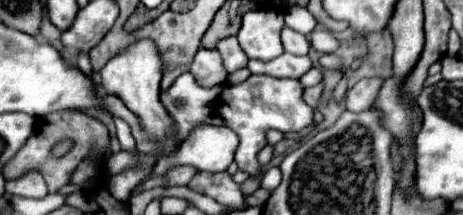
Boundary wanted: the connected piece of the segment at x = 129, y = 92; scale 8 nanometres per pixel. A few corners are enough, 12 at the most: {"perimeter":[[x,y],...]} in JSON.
{"perimeter":[[139,40],[101,68],[101,84],[123,98],[145,132],[177,150],[159,102],[161,52]]}

